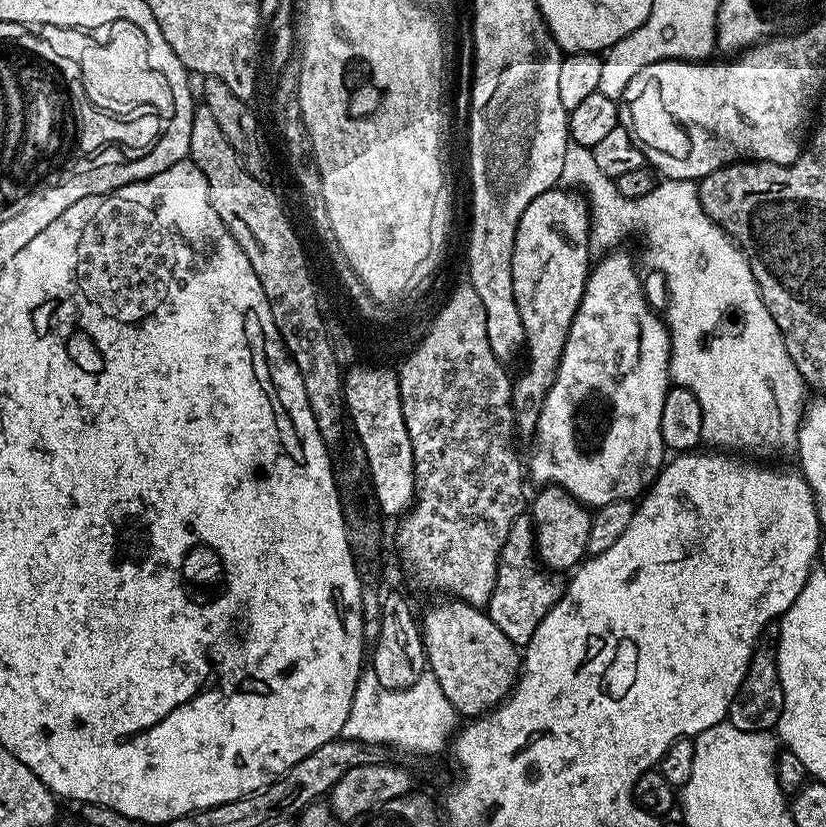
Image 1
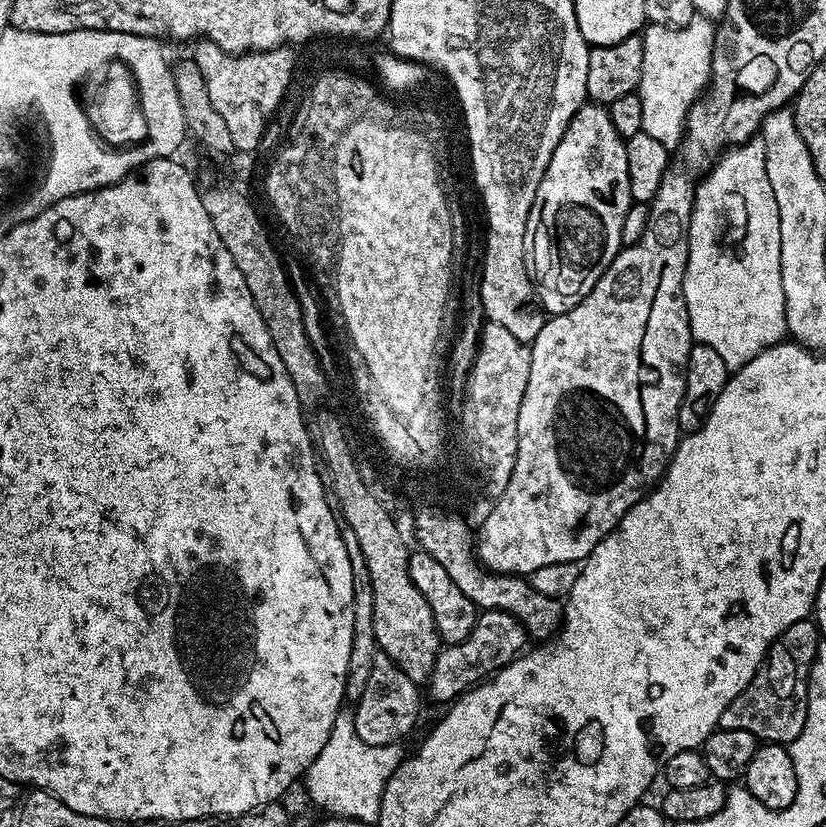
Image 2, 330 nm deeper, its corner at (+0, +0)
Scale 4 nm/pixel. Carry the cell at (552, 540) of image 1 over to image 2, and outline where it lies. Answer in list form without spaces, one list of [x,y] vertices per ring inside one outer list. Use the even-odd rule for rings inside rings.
[[[484,610],[477,615],[476,624],[461,644],[449,644],[441,647],[436,656],[432,676],[428,679],[426,692],[436,700],[451,702],[469,688],[489,679],[493,674],[505,668],[511,660],[525,651],[526,633],[524,627],[509,612]]]

